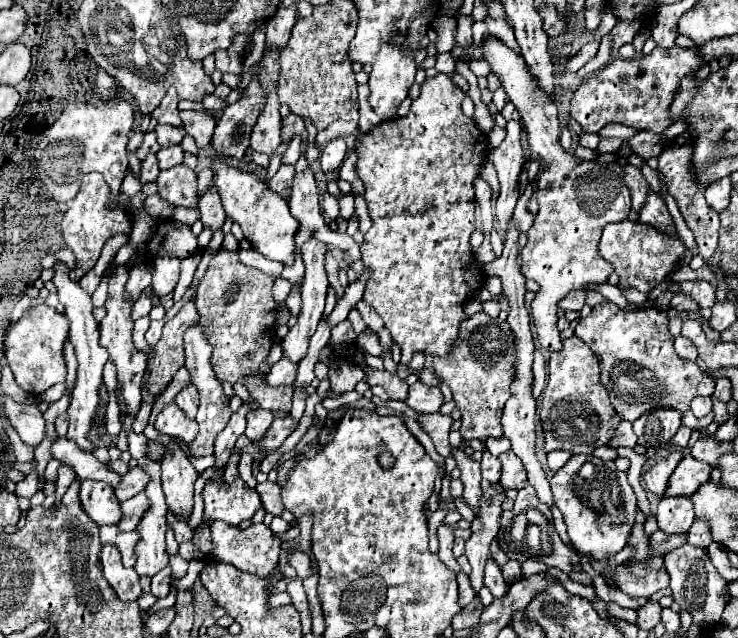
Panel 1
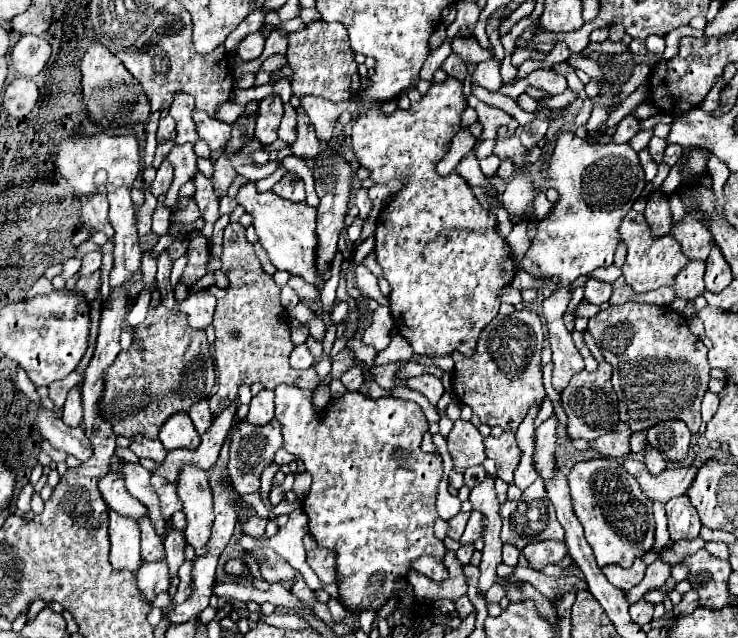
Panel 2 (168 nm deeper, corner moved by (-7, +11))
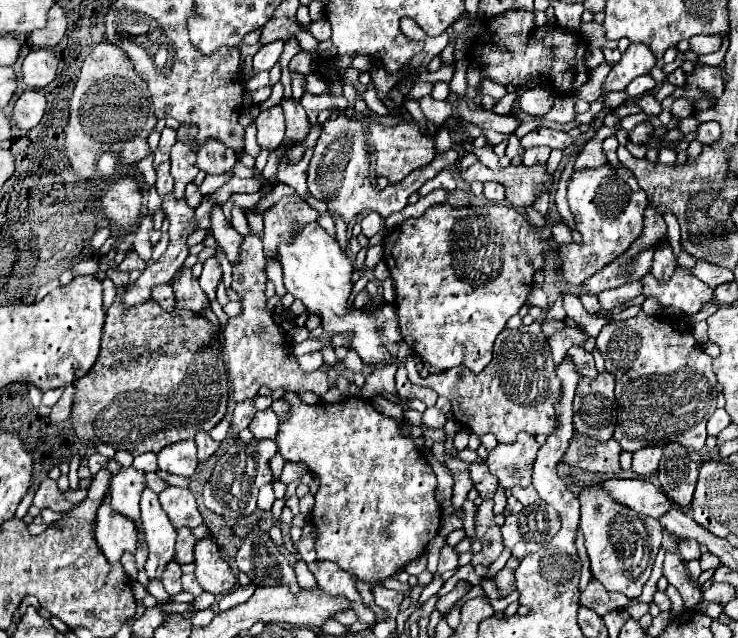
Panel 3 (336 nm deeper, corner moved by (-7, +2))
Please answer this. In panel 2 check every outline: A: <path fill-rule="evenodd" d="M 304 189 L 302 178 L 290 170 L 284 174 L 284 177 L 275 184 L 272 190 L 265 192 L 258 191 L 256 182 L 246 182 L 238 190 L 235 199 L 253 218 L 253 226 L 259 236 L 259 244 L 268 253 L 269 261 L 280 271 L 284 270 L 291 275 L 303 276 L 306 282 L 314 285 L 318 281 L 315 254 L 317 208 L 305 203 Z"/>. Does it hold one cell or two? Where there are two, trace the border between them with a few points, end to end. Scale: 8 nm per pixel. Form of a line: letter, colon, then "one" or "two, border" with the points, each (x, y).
A: two, border (272, 190), (292, 202), (304, 203)

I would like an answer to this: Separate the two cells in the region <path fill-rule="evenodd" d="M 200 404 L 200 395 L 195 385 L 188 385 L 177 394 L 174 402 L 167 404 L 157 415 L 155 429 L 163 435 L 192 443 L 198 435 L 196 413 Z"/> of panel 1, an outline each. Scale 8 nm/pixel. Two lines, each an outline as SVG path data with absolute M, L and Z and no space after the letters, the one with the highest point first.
M188 385L177 394L174 403L185 412L186 418L196 420L196 413L200 404L200 395L195 385Z
M174 402L167 404L156 416L155 429L163 435L182 441L192 443L198 435L198 424L196 420L186 418L185 412Z

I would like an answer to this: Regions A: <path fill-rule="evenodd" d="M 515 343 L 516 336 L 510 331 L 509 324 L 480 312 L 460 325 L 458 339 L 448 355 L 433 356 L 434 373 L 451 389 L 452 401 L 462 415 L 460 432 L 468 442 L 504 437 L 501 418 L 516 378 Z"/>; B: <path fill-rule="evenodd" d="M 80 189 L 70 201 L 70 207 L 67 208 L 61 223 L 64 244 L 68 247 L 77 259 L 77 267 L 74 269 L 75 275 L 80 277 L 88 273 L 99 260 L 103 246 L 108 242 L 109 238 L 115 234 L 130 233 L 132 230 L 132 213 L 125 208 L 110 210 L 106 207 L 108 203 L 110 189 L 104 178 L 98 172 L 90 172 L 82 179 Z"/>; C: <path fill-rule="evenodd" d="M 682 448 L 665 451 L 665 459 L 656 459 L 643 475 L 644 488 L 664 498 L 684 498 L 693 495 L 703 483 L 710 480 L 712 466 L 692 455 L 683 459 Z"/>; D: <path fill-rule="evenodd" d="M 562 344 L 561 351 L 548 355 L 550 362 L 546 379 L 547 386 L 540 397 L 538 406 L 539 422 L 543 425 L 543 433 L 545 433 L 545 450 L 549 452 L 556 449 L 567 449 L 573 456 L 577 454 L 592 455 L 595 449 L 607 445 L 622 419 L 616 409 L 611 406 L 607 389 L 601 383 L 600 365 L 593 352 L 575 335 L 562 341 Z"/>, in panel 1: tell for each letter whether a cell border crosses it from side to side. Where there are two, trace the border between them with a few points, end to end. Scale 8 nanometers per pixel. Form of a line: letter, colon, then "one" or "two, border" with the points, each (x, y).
A: one
B: one
C: two, border (682, 459), (669, 475), (665, 484), (665, 490), (662, 493), (663, 496)
D: one

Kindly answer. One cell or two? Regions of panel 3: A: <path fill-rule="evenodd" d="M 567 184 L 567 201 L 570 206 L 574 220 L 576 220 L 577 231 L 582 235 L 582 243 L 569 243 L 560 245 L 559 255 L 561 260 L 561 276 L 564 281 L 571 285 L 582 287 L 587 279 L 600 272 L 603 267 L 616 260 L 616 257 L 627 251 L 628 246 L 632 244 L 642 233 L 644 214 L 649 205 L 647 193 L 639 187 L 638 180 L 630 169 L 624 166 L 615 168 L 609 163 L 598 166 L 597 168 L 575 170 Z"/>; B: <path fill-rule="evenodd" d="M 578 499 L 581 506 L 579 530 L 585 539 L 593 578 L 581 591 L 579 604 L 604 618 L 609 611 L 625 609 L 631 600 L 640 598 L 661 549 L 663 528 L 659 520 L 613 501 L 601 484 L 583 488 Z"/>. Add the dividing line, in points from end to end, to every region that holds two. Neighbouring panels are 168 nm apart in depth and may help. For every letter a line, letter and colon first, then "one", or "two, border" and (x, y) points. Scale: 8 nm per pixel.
A: one
B: two, border (593, 578), (607, 590), (621, 592), (630, 600)

